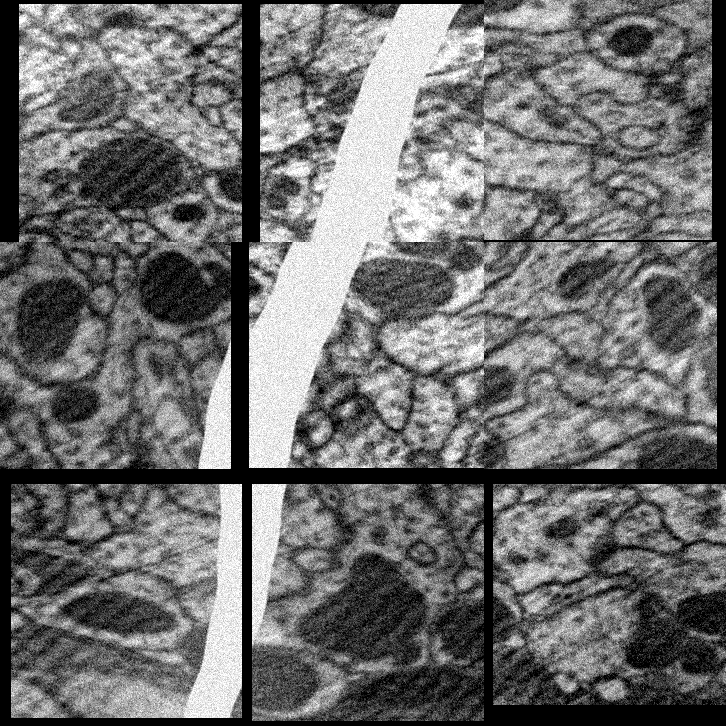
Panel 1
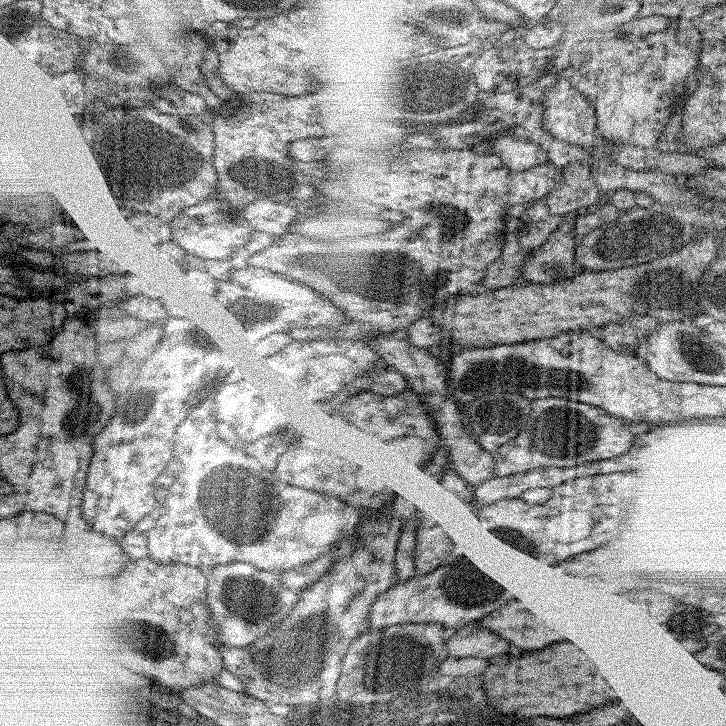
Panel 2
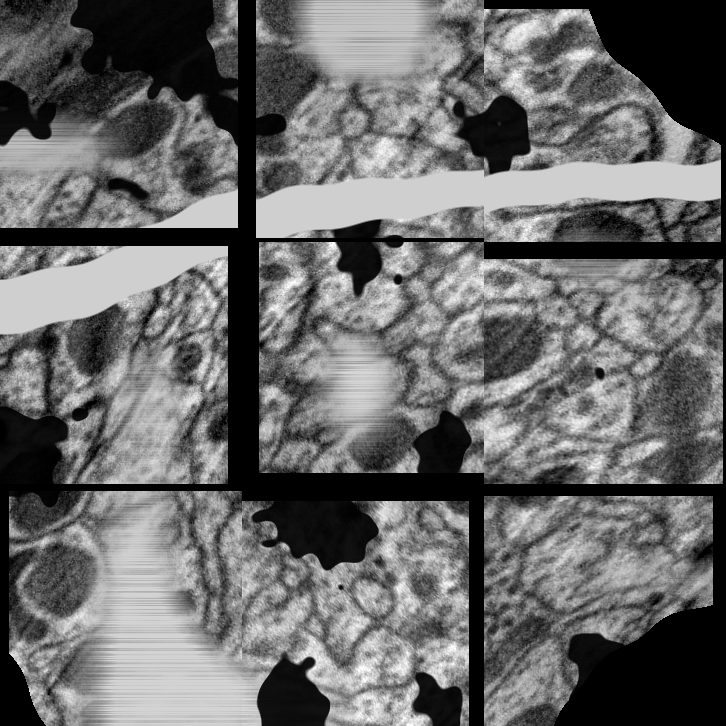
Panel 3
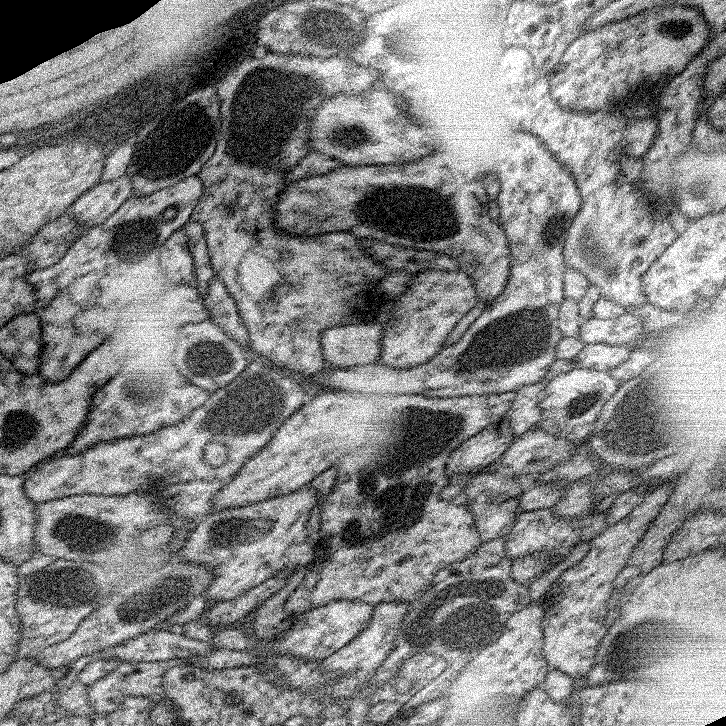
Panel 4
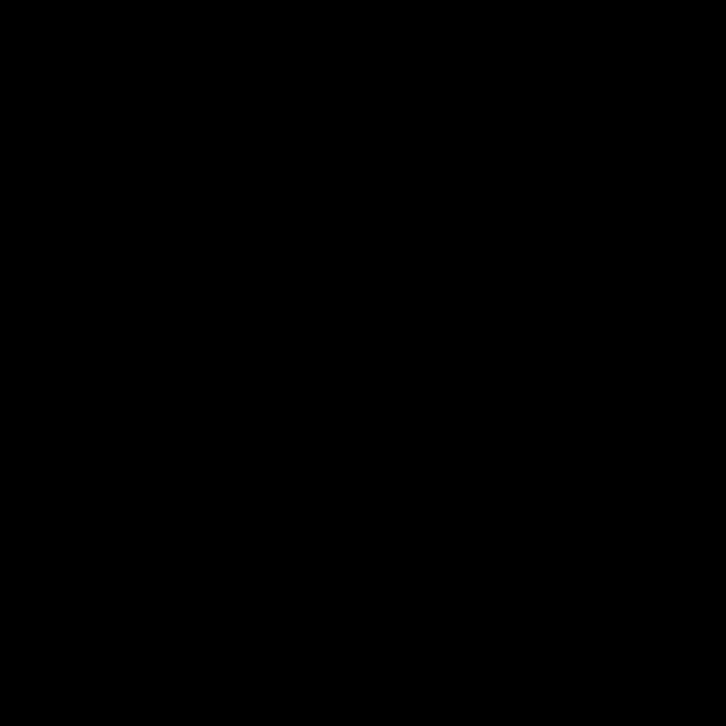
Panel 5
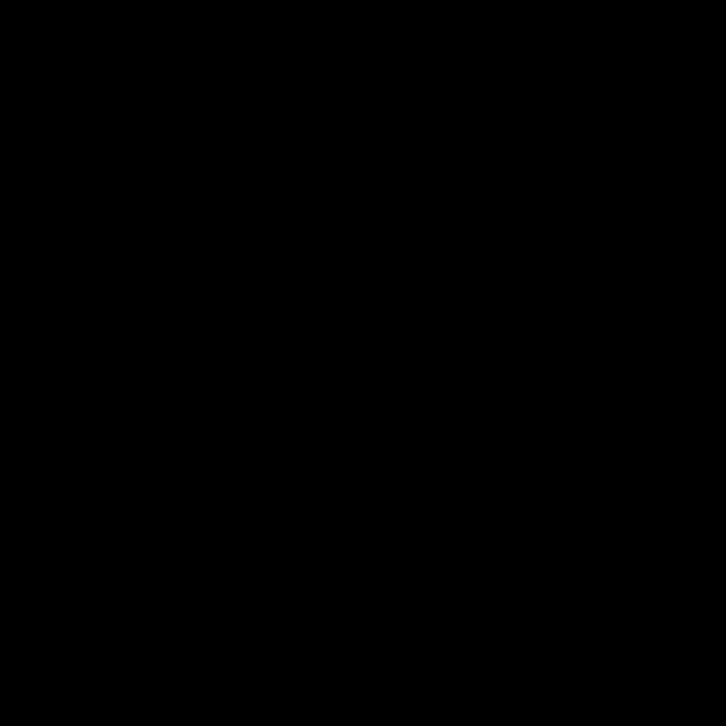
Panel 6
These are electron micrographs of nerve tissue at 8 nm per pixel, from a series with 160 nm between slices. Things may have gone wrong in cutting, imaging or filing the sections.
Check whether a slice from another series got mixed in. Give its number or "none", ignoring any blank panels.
none

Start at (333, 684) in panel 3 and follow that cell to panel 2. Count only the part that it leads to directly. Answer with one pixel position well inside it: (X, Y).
(517, 154)

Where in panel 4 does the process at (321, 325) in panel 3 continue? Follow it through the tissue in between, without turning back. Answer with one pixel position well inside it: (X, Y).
(350, 345)

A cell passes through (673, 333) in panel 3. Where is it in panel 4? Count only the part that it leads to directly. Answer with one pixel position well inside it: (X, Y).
(626, 329)

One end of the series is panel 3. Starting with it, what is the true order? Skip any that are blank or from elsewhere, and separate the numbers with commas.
3, 1, 4, 2

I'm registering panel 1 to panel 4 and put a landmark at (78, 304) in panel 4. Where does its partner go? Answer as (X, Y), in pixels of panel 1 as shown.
(575, 531)

